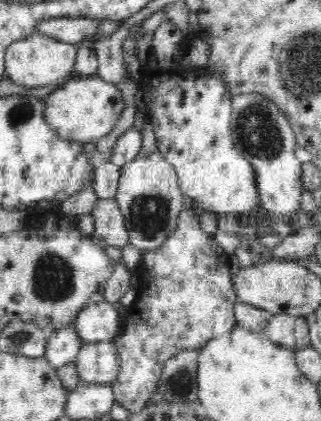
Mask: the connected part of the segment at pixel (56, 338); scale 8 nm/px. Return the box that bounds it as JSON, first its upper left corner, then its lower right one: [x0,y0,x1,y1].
[44,325,83,370]

